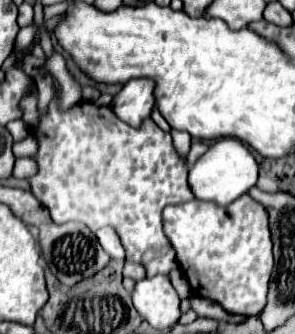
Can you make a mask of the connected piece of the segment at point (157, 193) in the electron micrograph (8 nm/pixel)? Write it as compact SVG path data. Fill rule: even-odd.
M57 85L57 97L51 101L47 115L39 119L35 129L35 137L39 141L39 151L35 157L39 173L29 179L33 195L49 209L55 223L81 221L91 231L97 231L105 225L115 227L127 251L127 261L143 265L147 277L157 273L169 275L173 265L179 263L175 259L175 249L163 233L161 211L165 205L179 205L193 199L193 193L187 185L187 167L171 143L171 135L161 131L151 117L147 117L139 129L133 129L119 121L111 107L97 107L87 101L81 101L67 111L59 111L59 93L61 91Z

